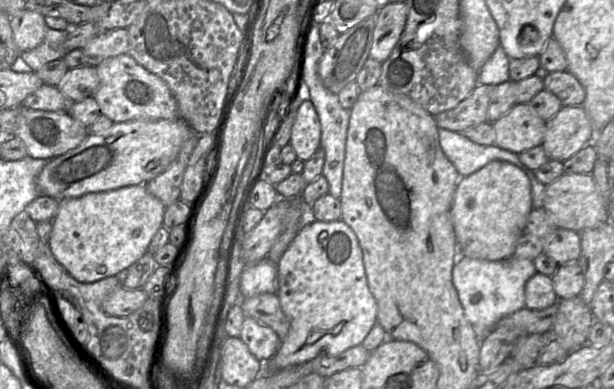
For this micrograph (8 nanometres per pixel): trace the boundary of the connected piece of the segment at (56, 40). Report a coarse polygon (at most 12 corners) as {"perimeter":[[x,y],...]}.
{"perimeter":[[46,26],[41,44],[20,56],[31,71],[61,59],[67,31]]}

